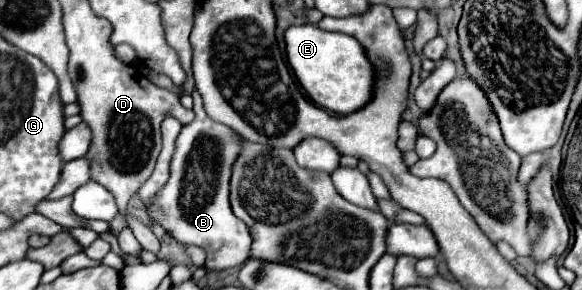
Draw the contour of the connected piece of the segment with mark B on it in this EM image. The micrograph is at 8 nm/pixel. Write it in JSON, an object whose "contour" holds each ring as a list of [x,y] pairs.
{"contour":[[[193,89],[195,119],[183,125],[171,159],[171,171],[165,187],[145,205],[149,217],[161,225],[179,243],[191,243],[205,251],[205,269],[221,271],[237,267],[249,259],[251,235],[247,225],[239,221],[229,205],[229,179],[233,163],[241,153],[243,137],[227,125],[215,123],[203,111],[201,95]]]}

